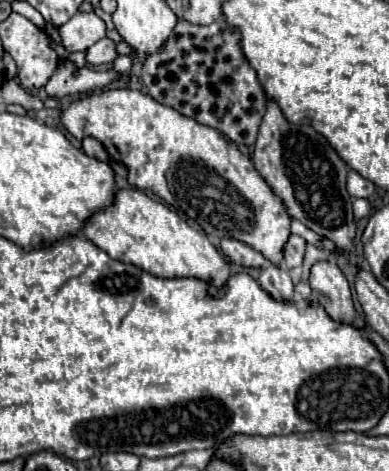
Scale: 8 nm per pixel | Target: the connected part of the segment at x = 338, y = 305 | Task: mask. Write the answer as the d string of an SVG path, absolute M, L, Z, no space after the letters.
M316 261L310 267L308 283L312 287L312 297L324 305L332 319L352 321L354 325L364 327L364 321L356 313L350 299L348 279L334 261Z

